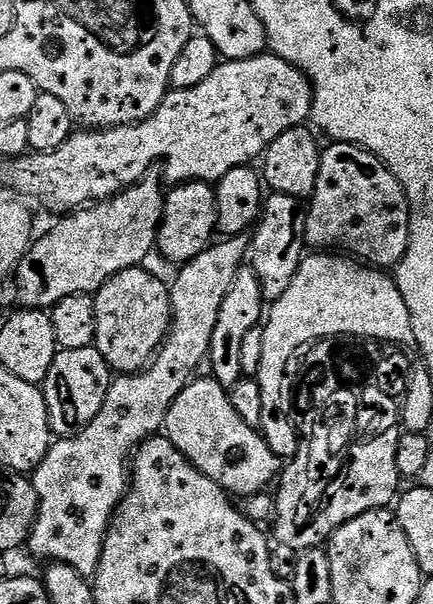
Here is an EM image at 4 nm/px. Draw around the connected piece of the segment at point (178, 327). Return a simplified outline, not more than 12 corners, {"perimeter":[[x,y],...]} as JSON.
{"perimeter":[[238,234],[177,272],[149,367],[117,376],[34,470],[28,549],[97,573],[138,446],[207,360],[249,254]]}

